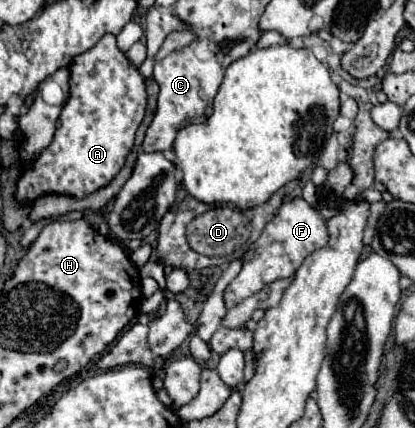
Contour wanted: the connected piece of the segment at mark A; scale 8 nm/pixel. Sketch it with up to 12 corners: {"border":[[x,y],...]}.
{"border":[[104,35],[70,63],[52,143],[16,181],[20,207],[82,199],[122,169],[144,77]]}

